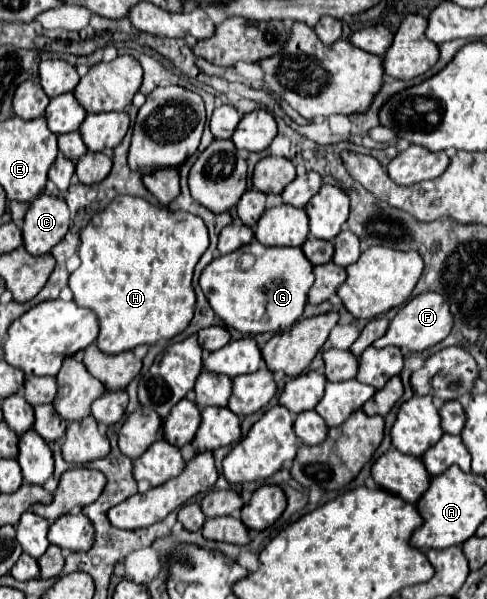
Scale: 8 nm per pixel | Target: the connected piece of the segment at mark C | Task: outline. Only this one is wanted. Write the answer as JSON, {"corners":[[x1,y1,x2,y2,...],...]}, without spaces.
{"corners":[[37,196,23,220,23,246,31,256,47,254,69,230,67,204,57,196]]}

